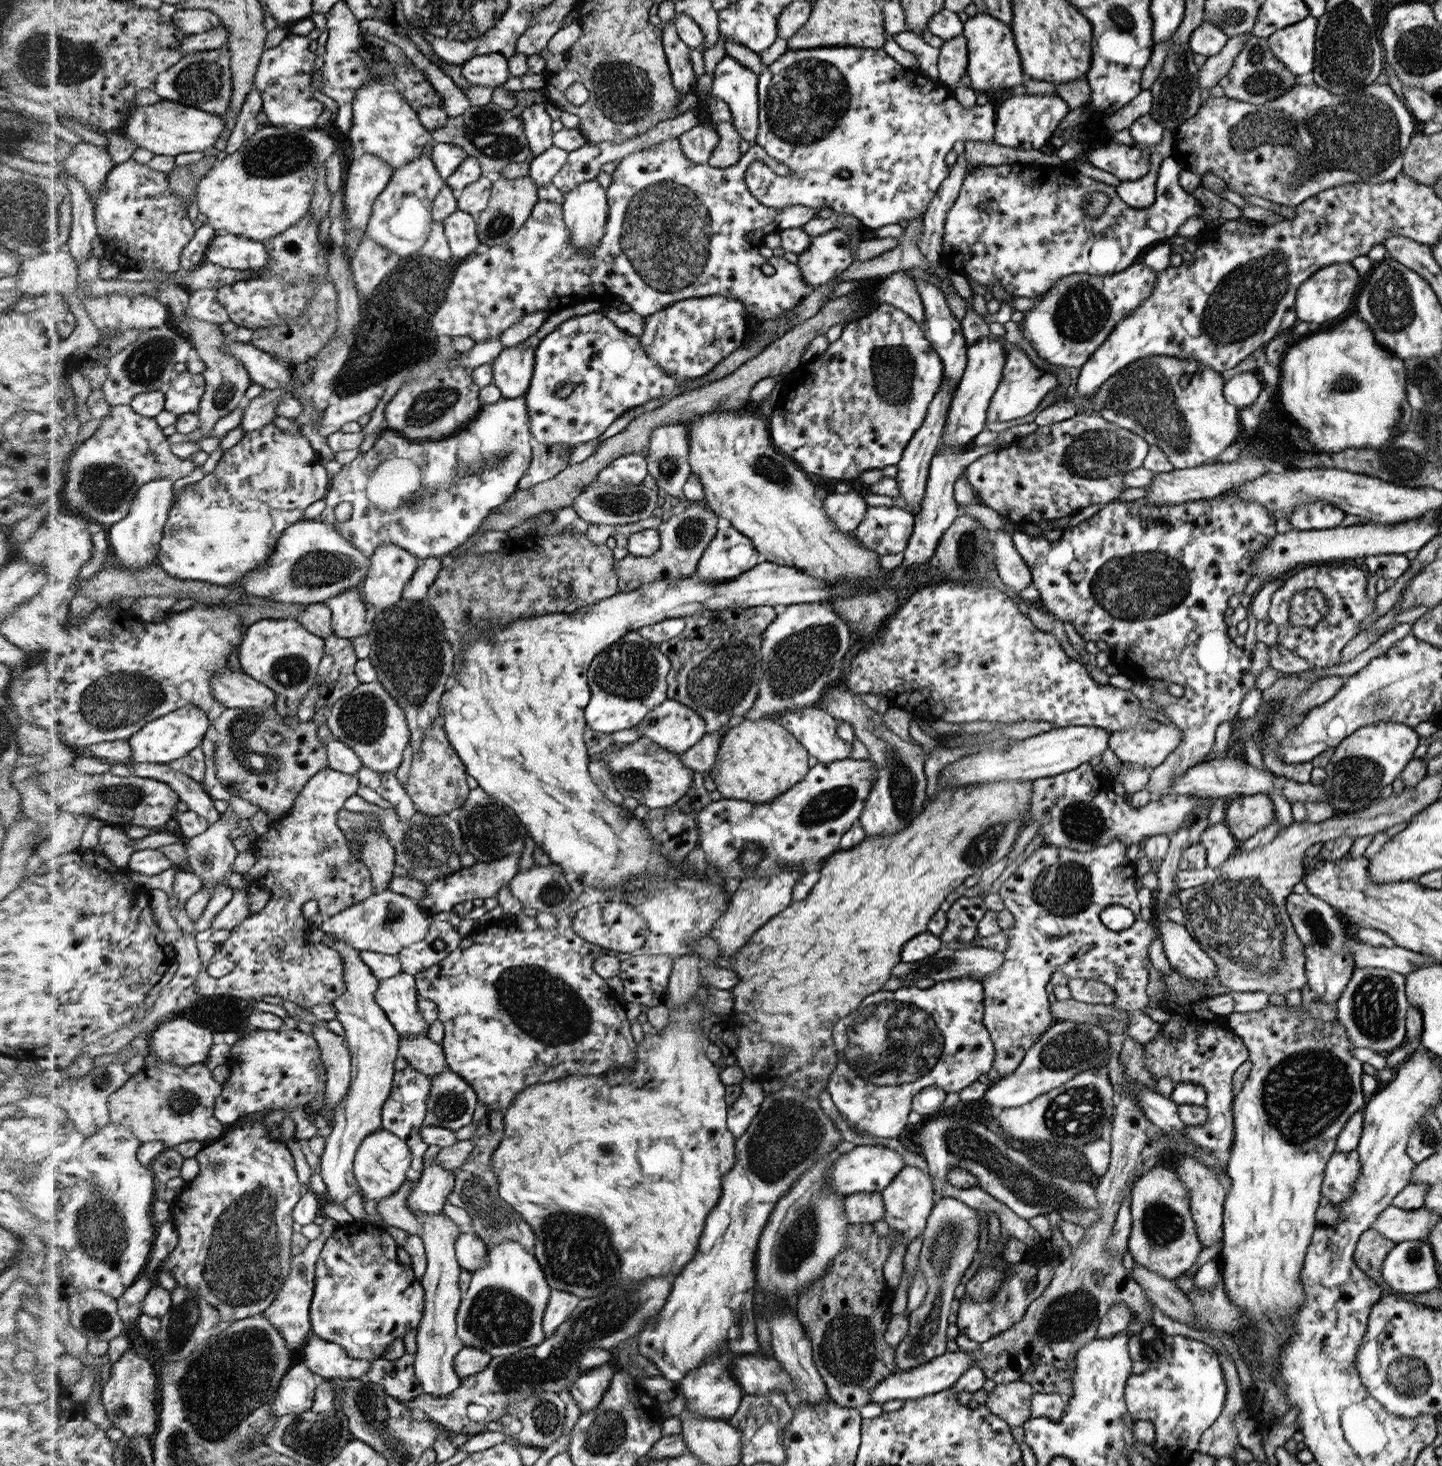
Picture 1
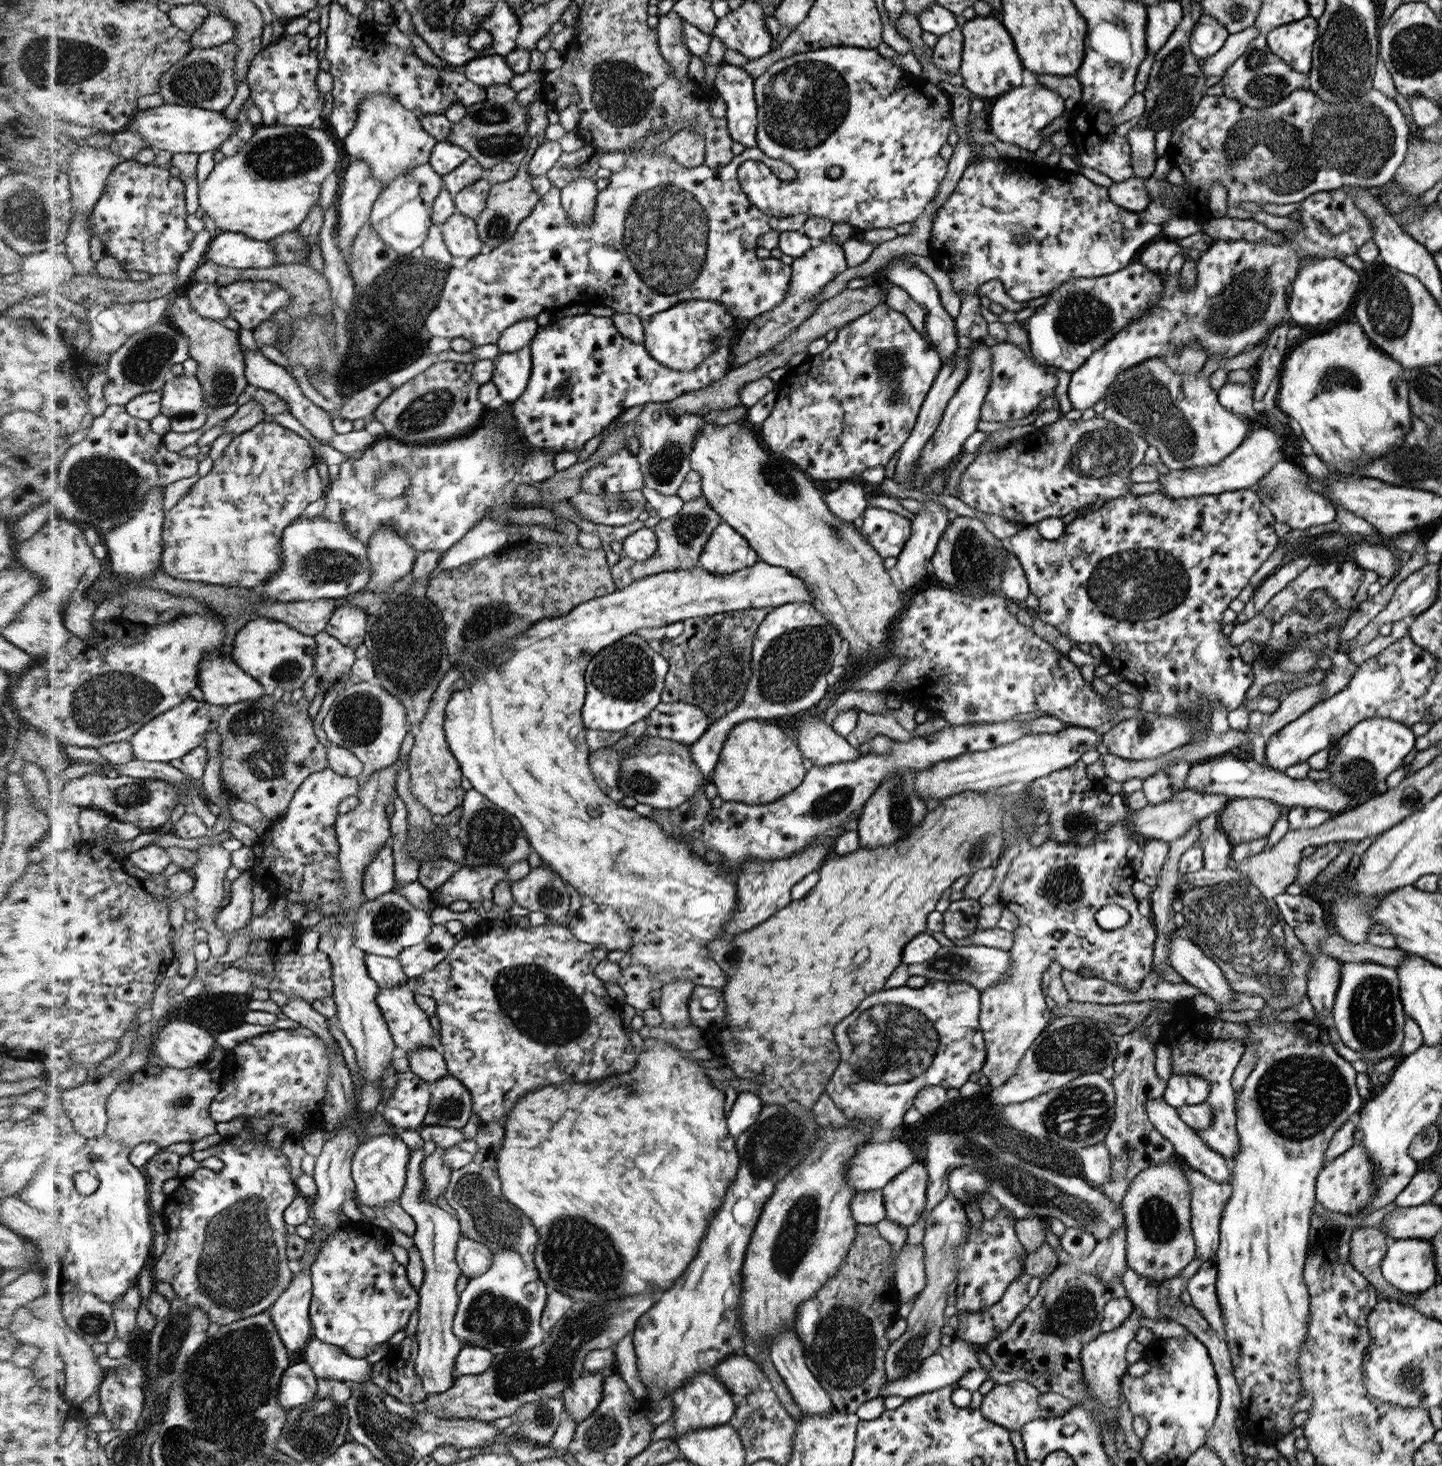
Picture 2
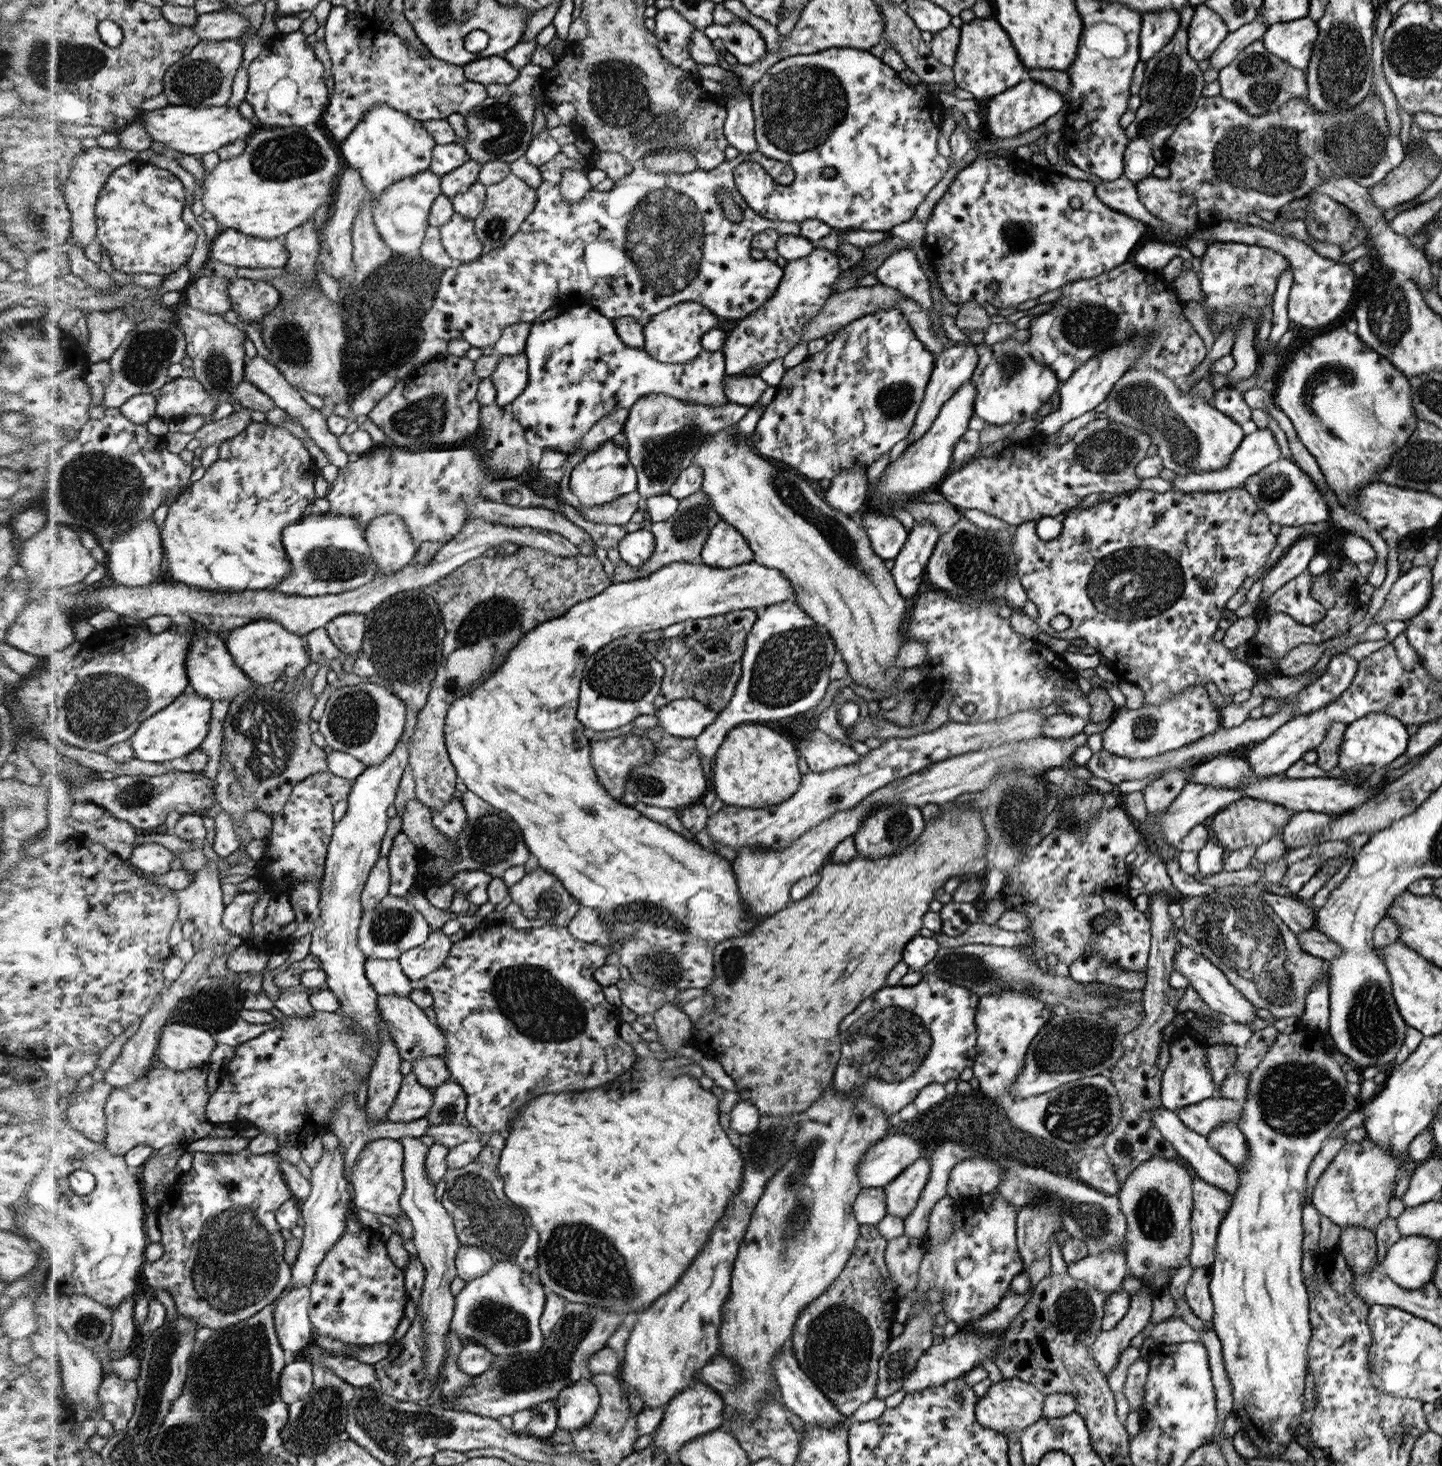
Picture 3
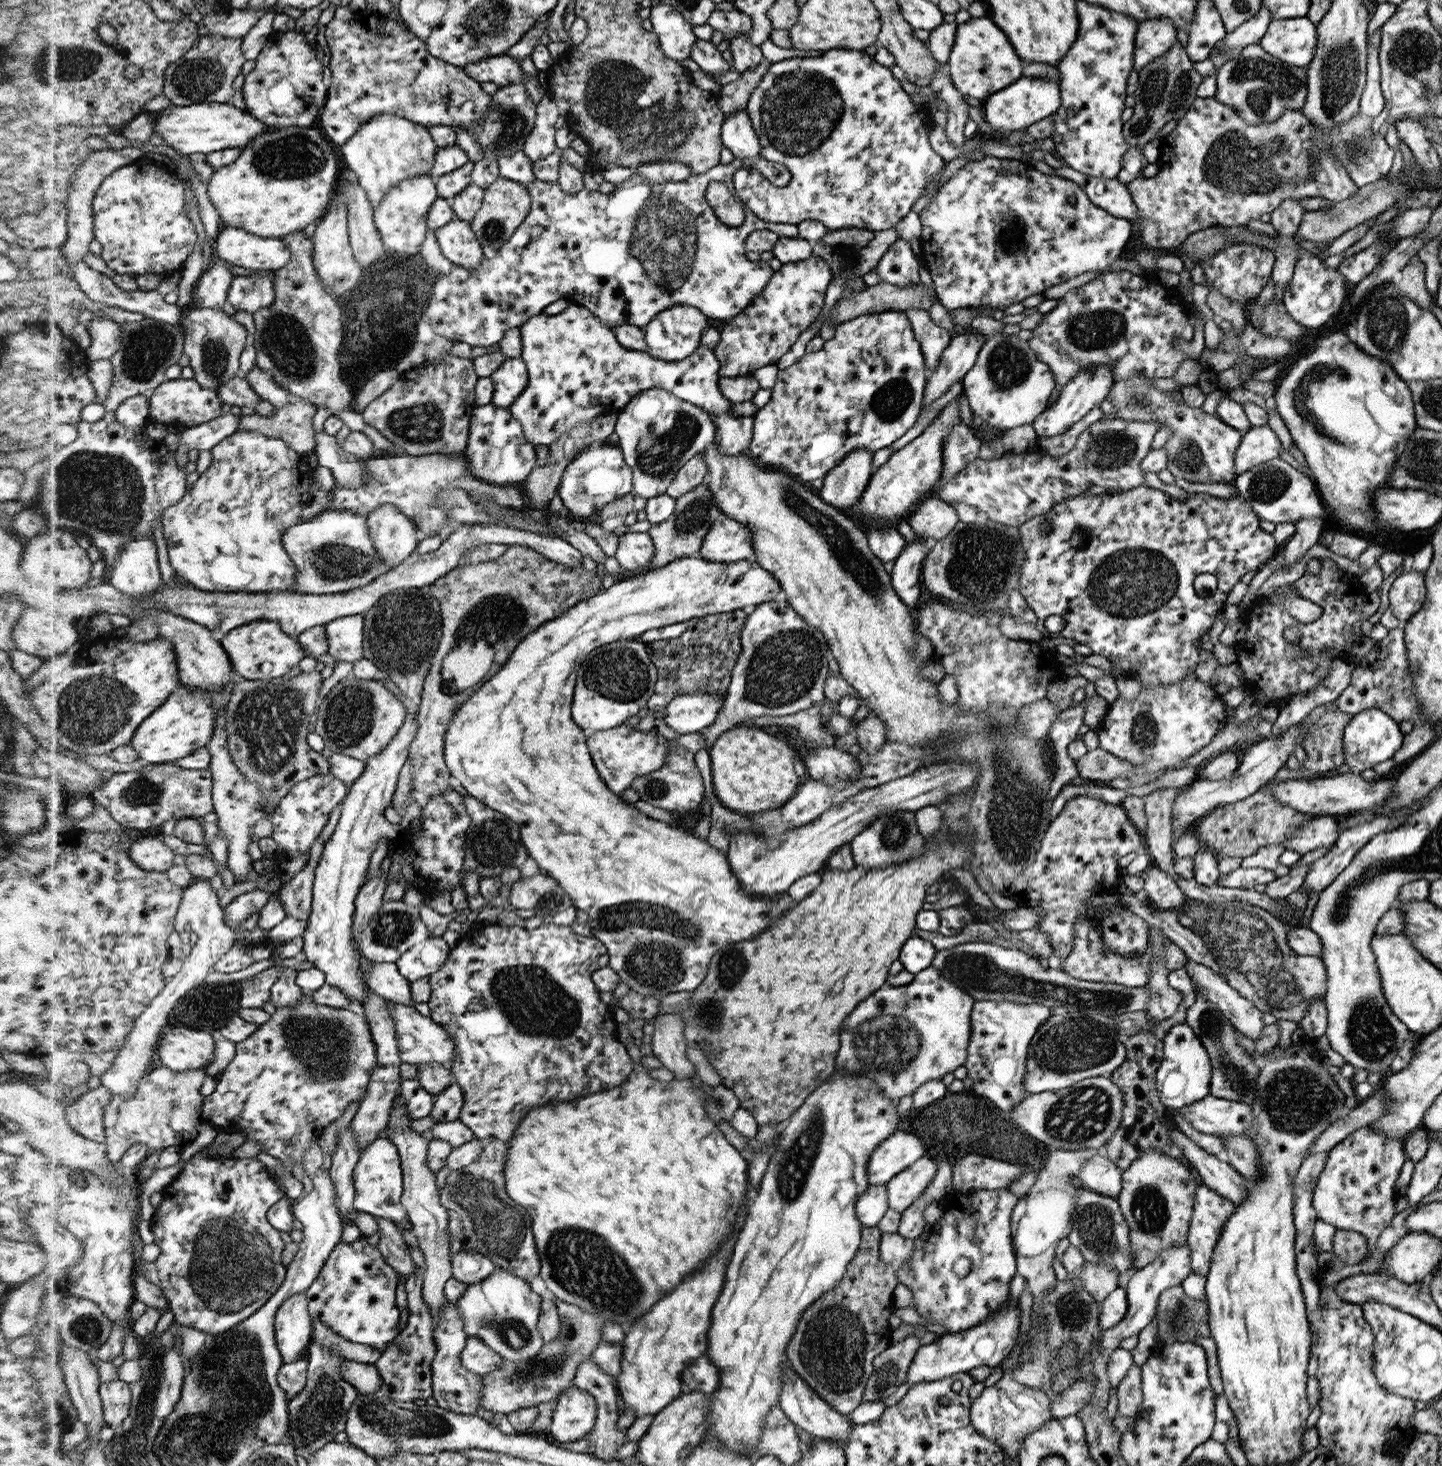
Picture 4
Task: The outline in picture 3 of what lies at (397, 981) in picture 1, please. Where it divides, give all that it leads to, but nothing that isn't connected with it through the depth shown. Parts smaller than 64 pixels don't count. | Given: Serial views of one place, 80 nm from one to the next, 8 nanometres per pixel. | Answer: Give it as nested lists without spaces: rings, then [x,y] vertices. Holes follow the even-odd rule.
[[[379,996],[379,1012],[390,1031],[392,1040],[398,1047],[399,1055],[405,1061],[427,1056],[443,1057],[447,1054],[447,1037],[438,1024],[430,1023],[425,1010],[408,997]]]

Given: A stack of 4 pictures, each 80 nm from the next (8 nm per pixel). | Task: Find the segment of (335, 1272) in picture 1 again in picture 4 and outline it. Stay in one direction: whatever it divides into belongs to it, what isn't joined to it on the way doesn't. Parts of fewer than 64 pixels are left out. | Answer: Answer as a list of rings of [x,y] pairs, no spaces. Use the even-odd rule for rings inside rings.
[[[362,1236],[352,1243],[338,1243],[320,1272],[319,1278],[304,1293],[310,1301],[313,1318],[320,1320],[327,1328],[350,1342],[367,1344],[382,1352],[399,1336],[398,1324],[401,1321],[400,1310],[396,1306],[396,1282],[398,1272],[384,1260],[376,1241]]]

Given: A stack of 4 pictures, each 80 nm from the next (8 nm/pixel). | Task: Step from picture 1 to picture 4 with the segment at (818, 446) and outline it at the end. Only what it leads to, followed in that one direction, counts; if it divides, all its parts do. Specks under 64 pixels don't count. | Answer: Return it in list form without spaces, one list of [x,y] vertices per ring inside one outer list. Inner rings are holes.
[[[888,310],[845,320],[818,352],[807,352],[796,364],[779,370],[768,403],[754,415],[754,431],[746,450],[760,466],[796,476],[800,483],[824,479],[856,448],[876,454],[914,426],[927,386],[926,357],[906,311]]]

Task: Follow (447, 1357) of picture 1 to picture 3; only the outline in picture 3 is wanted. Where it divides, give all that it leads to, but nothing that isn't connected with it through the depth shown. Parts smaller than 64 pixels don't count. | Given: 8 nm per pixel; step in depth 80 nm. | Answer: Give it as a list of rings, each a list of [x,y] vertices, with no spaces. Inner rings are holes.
[[[402,1137],[399,1140],[402,1141],[405,1149],[404,1179],[406,1180],[406,1188],[399,1204],[403,1208],[404,1216],[411,1220],[414,1229],[412,1240],[425,1270],[421,1290],[421,1313],[425,1320],[425,1367],[436,1393],[439,1368],[449,1349],[447,1334],[450,1332],[455,1307],[455,1296],[450,1292],[450,1285],[457,1277],[455,1256],[461,1244],[456,1236],[456,1224],[452,1216],[434,1197],[435,1184],[425,1167],[429,1146],[422,1143],[419,1138]]]

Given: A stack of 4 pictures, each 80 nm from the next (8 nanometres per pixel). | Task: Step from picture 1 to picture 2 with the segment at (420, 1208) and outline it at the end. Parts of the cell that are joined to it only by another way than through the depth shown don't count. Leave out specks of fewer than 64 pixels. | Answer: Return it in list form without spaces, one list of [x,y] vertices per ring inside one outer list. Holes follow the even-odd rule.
[[[436,1147],[434,1152],[423,1160],[422,1176],[425,1182],[423,1197],[427,1201],[436,1203],[436,1199],[444,1190],[448,1189],[451,1179],[451,1168],[444,1162],[445,1150]]]

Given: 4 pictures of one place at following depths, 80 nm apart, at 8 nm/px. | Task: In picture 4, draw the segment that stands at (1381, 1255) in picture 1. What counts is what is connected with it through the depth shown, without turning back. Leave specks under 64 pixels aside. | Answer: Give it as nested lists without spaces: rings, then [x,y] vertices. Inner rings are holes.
[[[1336,1229],[1333,1252],[1344,1265],[1353,1265],[1367,1259],[1367,1240],[1359,1232]]]

